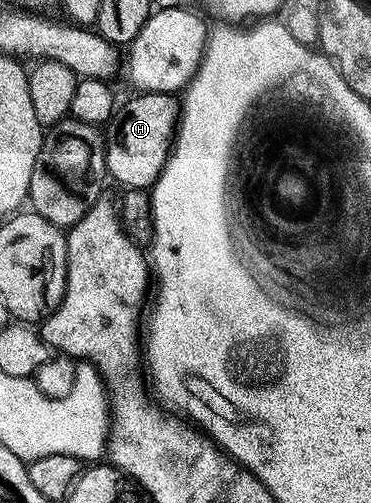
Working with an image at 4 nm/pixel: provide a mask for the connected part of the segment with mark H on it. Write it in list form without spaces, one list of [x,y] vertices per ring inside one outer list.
[[[138,93],[125,104],[120,103],[103,132],[108,177],[115,178],[128,189],[150,189],[169,155],[177,130],[178,113],[178,103],[168,93]]]

